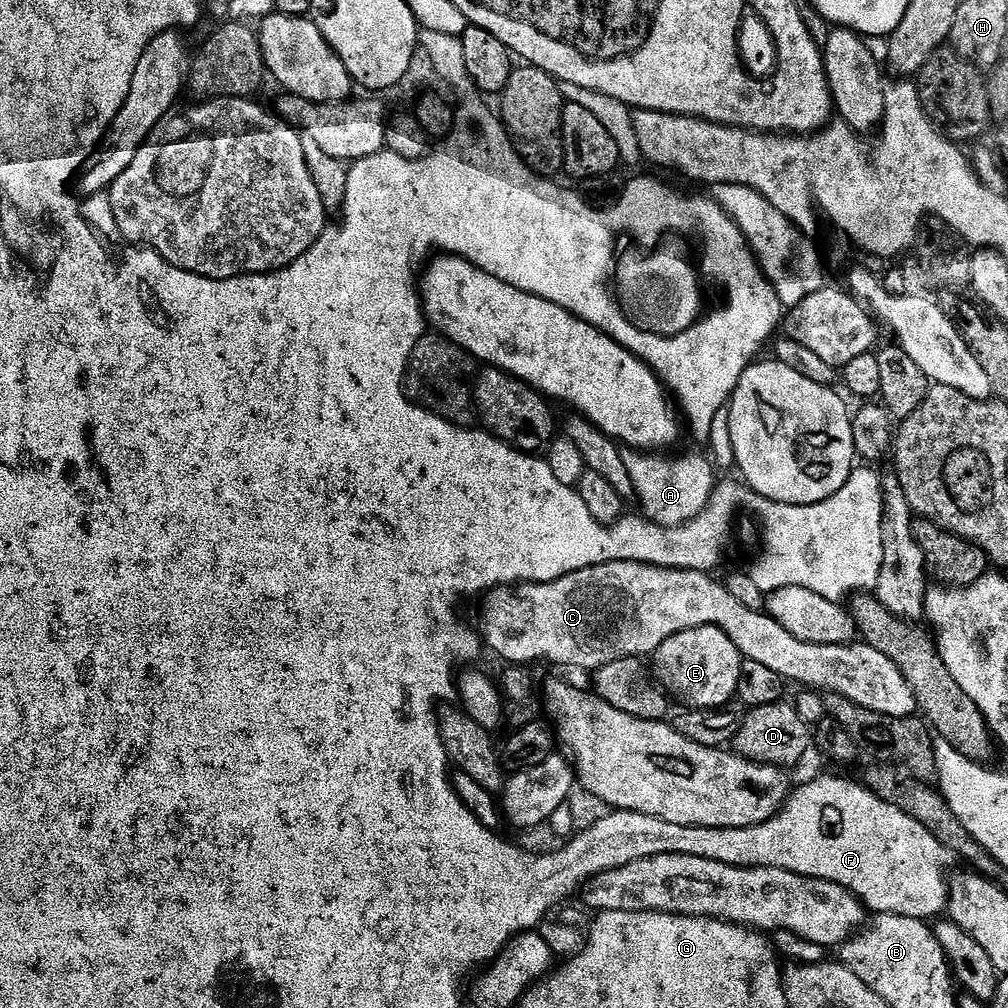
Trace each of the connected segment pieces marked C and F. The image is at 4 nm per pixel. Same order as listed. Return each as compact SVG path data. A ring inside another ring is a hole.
M629 560L606 562L598 566L590 566L586 570L571 572L562 578L558 578L554 582L546 582L545 584L521 582L515 586L501 586L492 589L491 592L483 597L482 603L484 603L484 609L480 612L481 625L479 624L479 627L482 629L487 647L489 644L502 659L508 660L504 662L507 662L509 665L532 666L535 660L549 660L552 664L565 664L568 668L589 668L589 670L595 670L606 666L610 662L618 662L627 656L635 656L637 658L651 657L658 650L658 646L662 646L662 642L666 642L666 638L670 638L682 630L690 630L698 626L718 626L732 639L734 646L738 646L738 650L744 660L762 662L762 666L770 666L770 670L774 670L774 674L784 677L785 681L792 682L792 680L797 680L800 686L803 686L805 689L823 690L825 693L837 692L846 698L850 698L852 702L858 702L860 706L866 706L868 710L874 710L878 714L890 714L894 718L917 715L916 696L912 692L912 687L908 684L907 678L904 677L899 666L888 658L886 654L882 654L874 646L870 646L866 642L853 642L851 644L811 644L810 642L799 640L794 634L790 634L790 630L778 626L778 622L774 622L774 618L768 615L767 611L755 612L754 610L750 610L750 606L742 606L742 602L738 602L738 598L734 598L734 594L730 594L727 583L720 581L719 584L715 580L716 578L715 575L699 572L698 570L659 568L653 564L630 562Z
M867 785L860 792L864 792L868 800L856 800L852 792L844 792L844 800L812 800L812 796L800 800L800 787L795 787L781 810L766 823L754 827L720 828L724 856L712 856L710 860L741 868L790 870L799 876L832 881L855 893L873 913L910 917L912 912L924 908L924 904L920 904L920 880L912 880L912 876L924 872L924 860L928 860L928 868L936 872L936 880L942 880L940 888L949 888L938 854L943 851L943 844L920 820L875 795Z

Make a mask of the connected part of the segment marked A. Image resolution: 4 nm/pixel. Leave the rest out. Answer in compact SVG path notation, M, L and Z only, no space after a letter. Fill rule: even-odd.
M628 454L624 461L634 482L635 497L644 503L643 515L664 528L676 528L702 514L710 502L718 476L712 473L711 462L700 456L668 455L672 454Z

